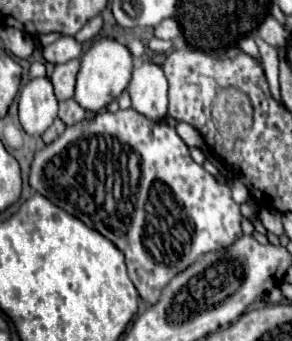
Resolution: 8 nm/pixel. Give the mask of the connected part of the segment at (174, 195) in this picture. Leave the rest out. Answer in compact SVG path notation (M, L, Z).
M120 109L116 113L98 111L90 119L66 127L56 141L36 153L30 169L30 185L54 205L110 239L124 253L128 275L138 295L150 305L158 303L162 289L178 273L196 263L200 255L228 249L242 237L242 213L240 205L232 199L230 187L216 181L216 177L190 157L176 127L154 123L134 109Z

